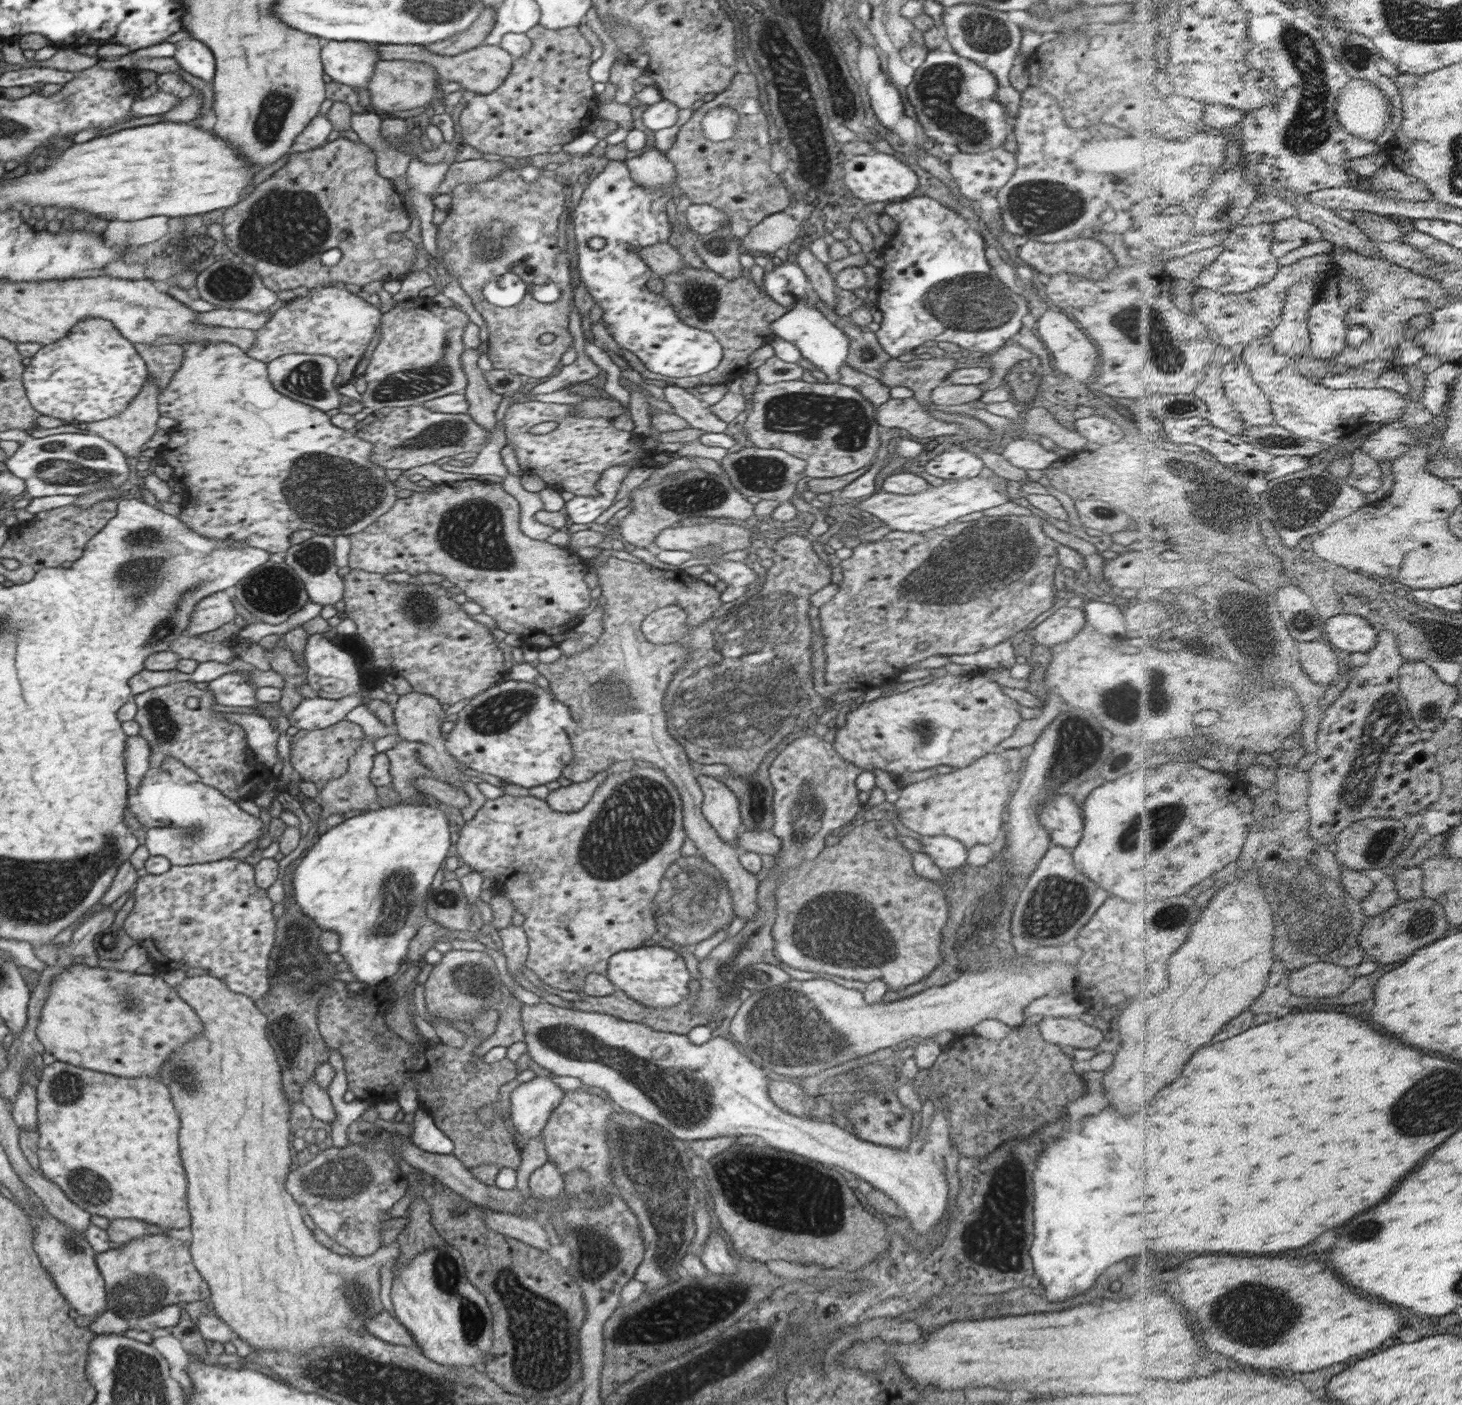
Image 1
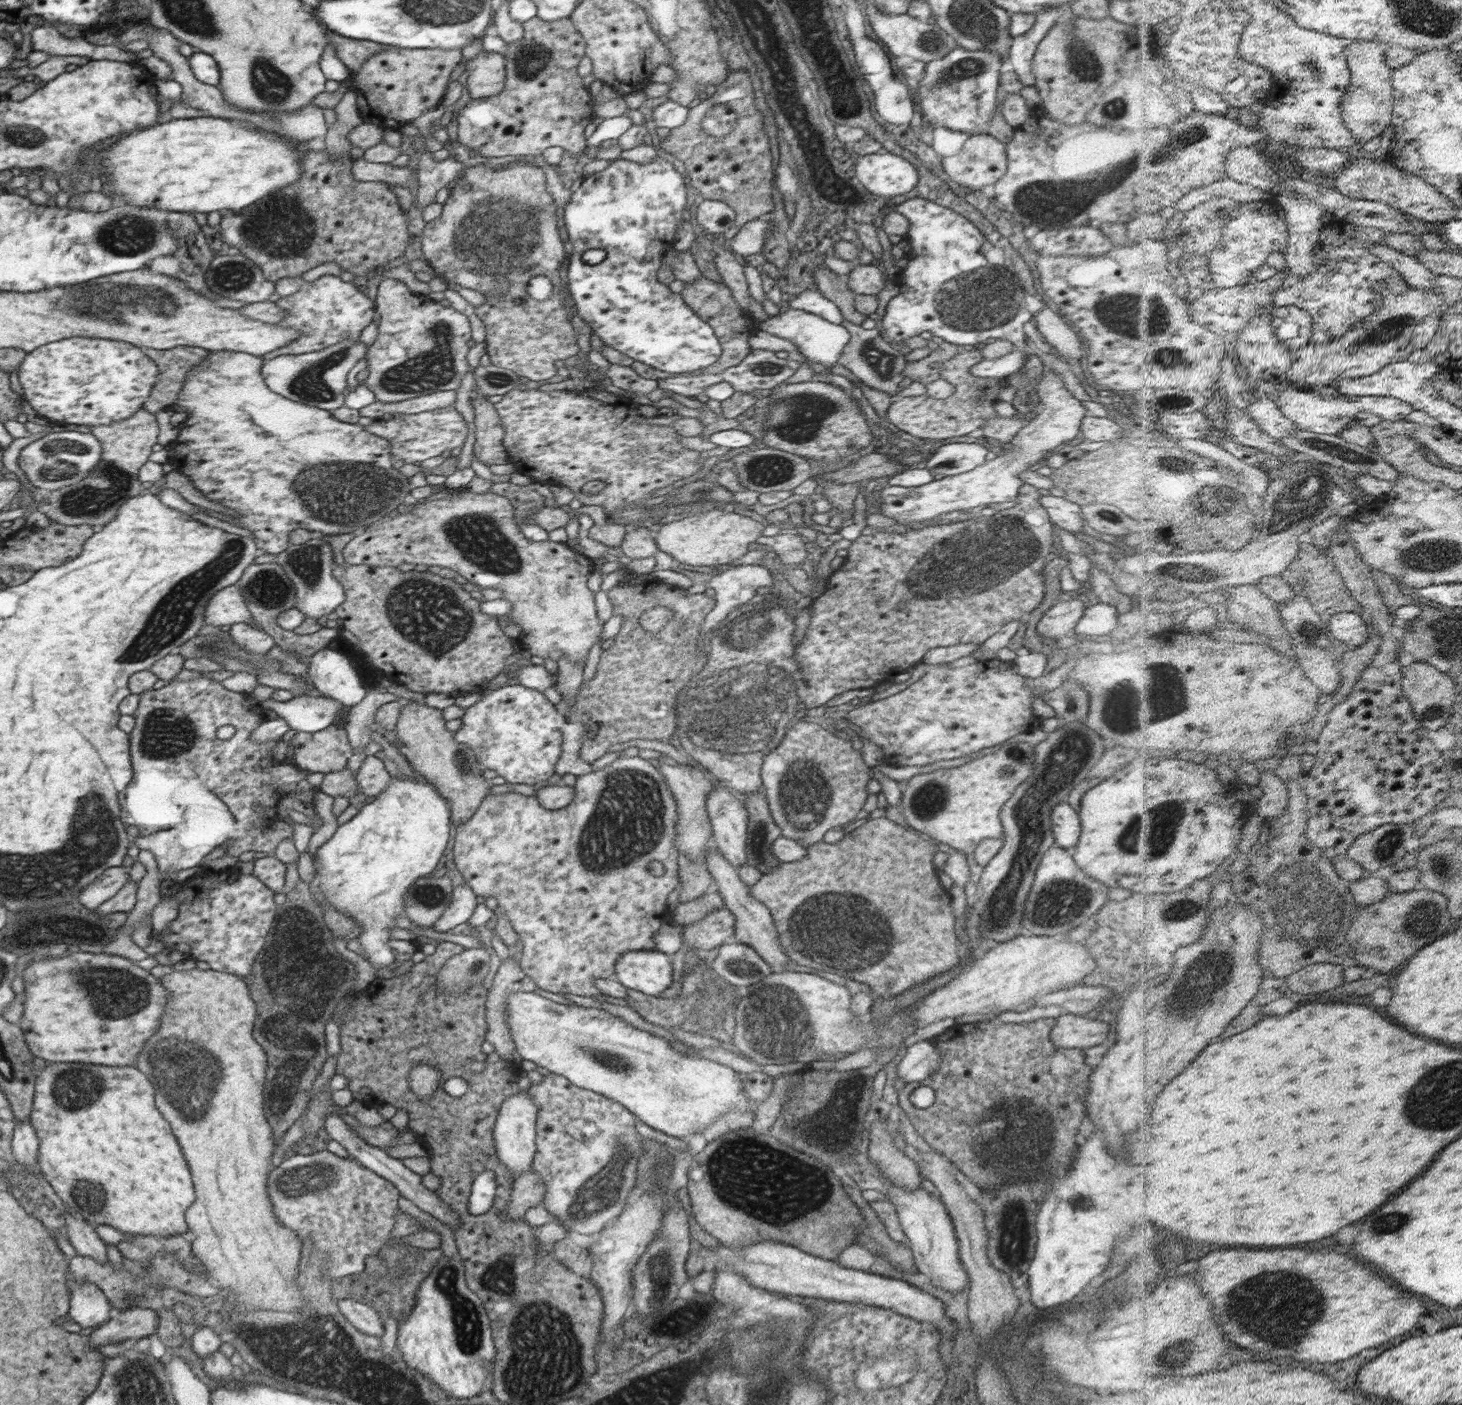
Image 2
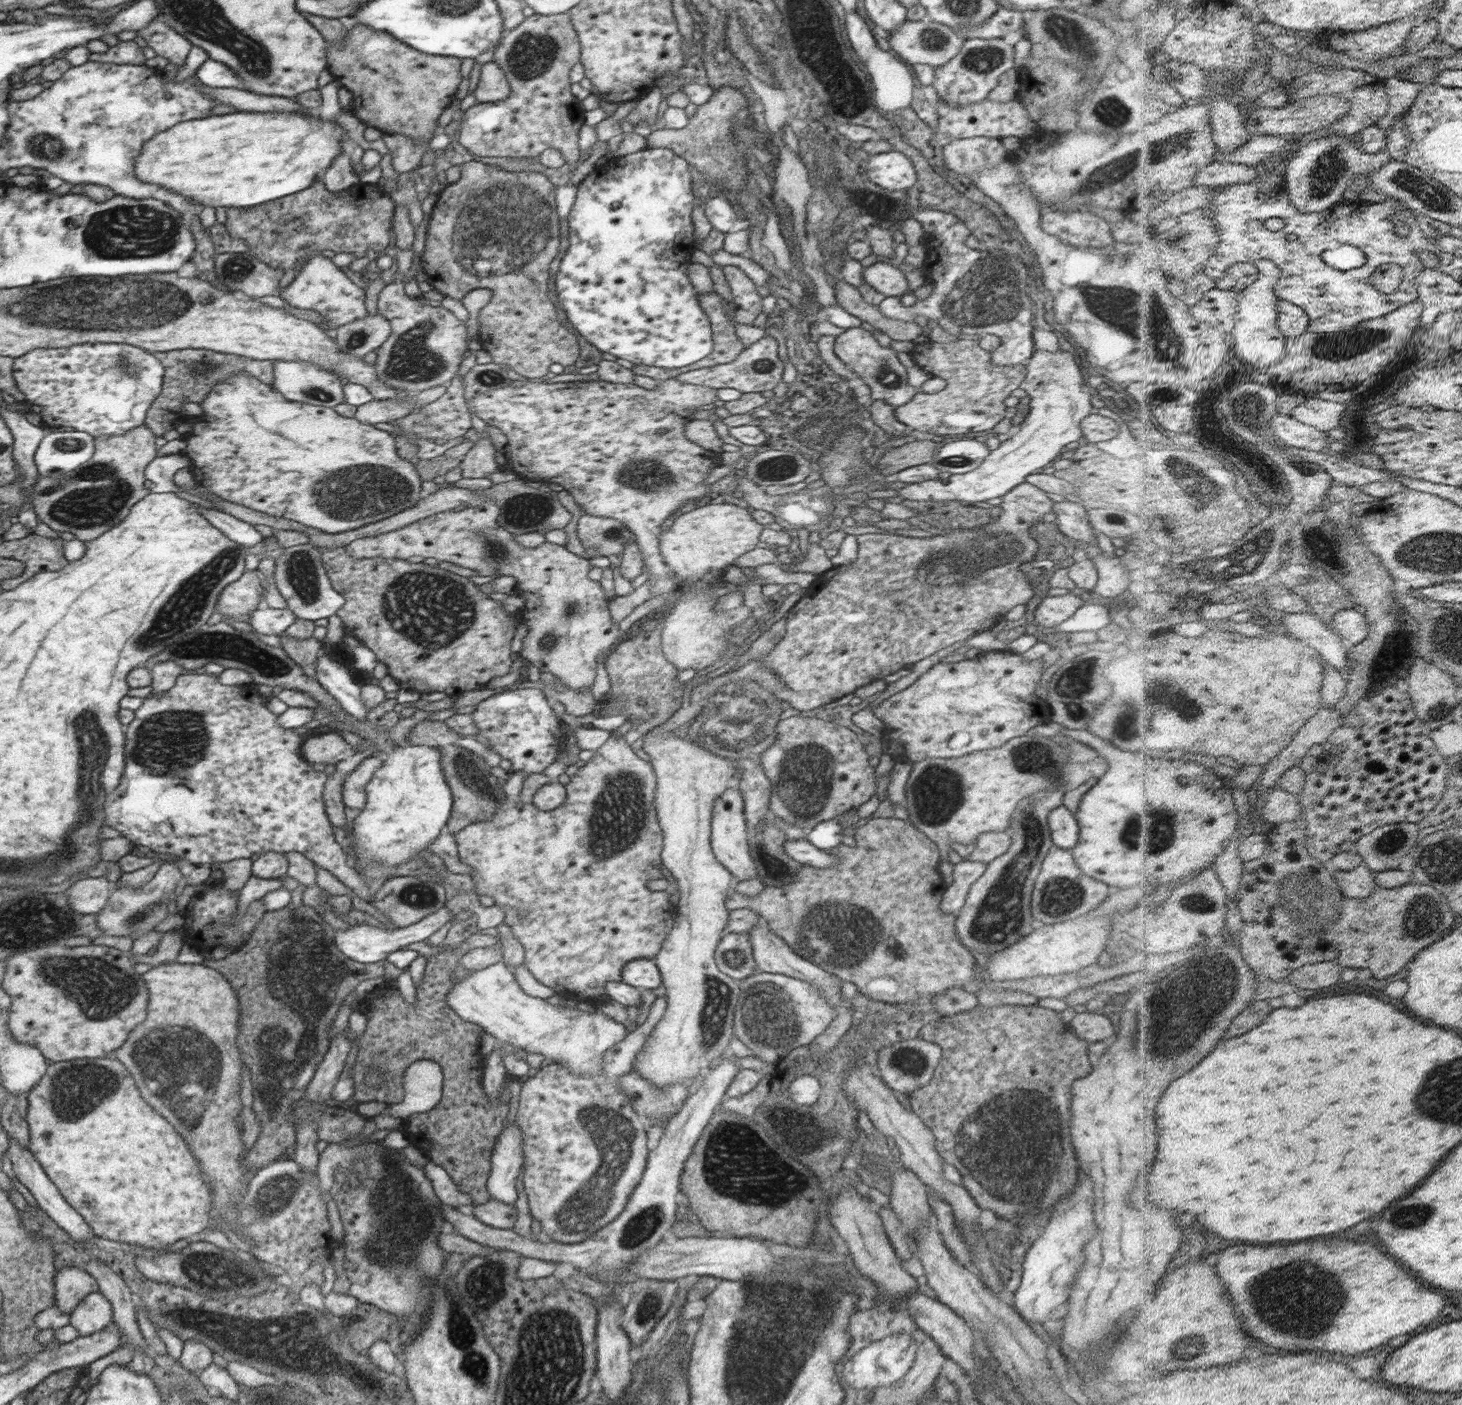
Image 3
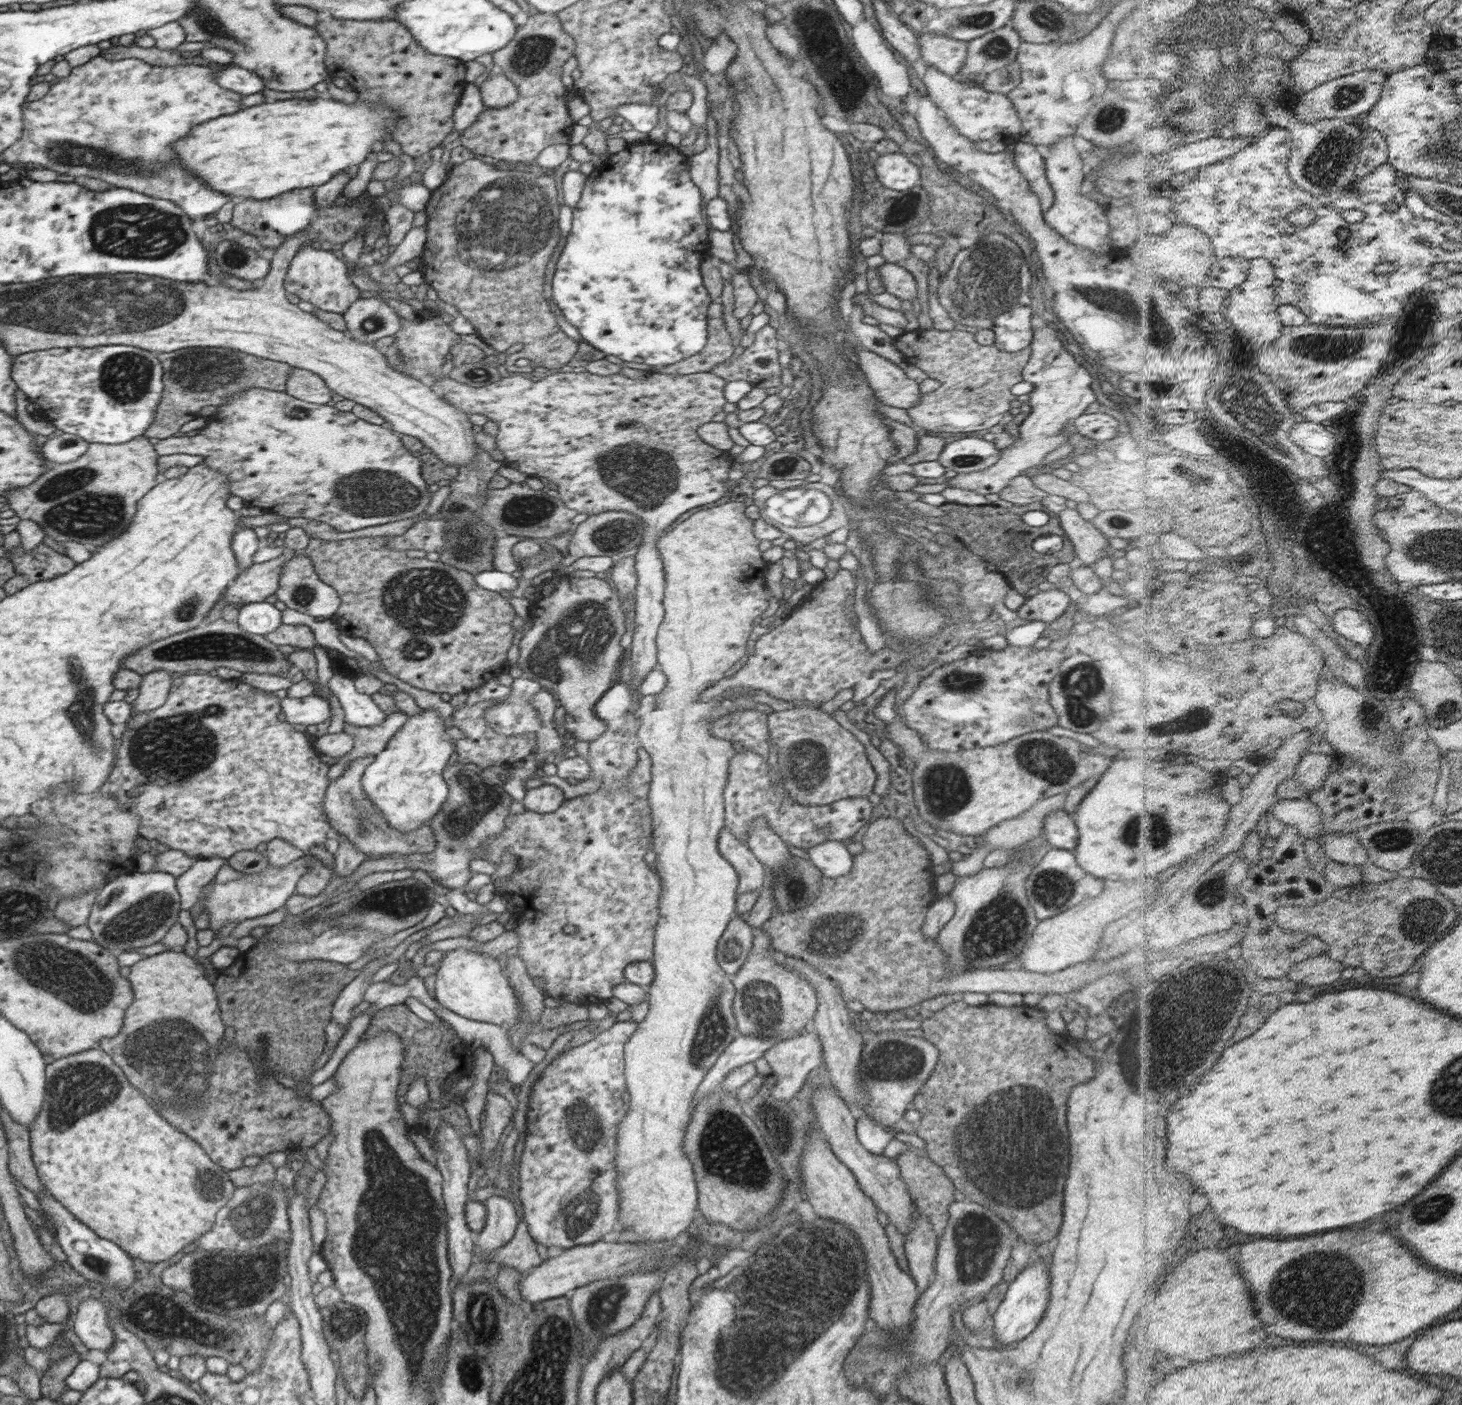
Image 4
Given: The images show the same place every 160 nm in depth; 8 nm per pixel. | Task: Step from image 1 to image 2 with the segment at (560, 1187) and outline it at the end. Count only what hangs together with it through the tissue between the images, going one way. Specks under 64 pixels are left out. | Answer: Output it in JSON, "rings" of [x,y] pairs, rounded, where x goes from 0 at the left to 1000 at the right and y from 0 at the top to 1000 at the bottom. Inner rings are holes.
{"rings":[[[361,832],[351,841],[350,852],[347,856],[347,862],[342,865],[347,868],[358,867],[361,860],[371,857],[371,848],[373,846],[371,838],[366,835],[365,832]]]}

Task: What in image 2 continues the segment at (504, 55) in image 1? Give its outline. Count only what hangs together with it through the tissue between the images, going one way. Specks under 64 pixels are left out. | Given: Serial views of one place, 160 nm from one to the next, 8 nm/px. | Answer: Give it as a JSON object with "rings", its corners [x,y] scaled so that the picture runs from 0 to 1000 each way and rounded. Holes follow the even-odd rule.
{"rings":[[[224,21],[222,24],[225,31],[230,34],[230,40],[239,51],[245,51],[250,42],[263,36],[263,32],[259,31],[236,27]],[[328,37],[327,40],[324,40],[323,43],[320,43],[317,46],[317,51],[320,53],[320,57],[319,60],[320,61],[320,65],[321,69],[324,71],[334,70],[339,67],[342,67],[345,60],[346,56],[346,43],[344,37]]]}

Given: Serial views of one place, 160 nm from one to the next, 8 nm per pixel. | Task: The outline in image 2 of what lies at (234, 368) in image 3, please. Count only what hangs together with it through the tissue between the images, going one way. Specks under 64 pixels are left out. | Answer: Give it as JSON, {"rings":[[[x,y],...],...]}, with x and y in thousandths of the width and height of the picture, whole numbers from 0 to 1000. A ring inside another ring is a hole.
{"rings":[[[121,246],[115,249],[98,248],[99,251],[108,260],[109,267],[107,272],[105,275],[98,290],[103,293],[103,295],[108,295],[108,293],[116,292],[119,288],[121,282],[124,279],[127,268],[134,260],[143,254],[144,250],[137,247]]]}

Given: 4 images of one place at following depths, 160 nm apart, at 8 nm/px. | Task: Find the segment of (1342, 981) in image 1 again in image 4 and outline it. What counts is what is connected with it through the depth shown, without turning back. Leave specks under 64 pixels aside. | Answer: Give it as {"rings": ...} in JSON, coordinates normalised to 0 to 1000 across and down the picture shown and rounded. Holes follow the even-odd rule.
{"rings":[[[910,678],[893,683],[884,688],[882,696],[886,700],[894,700],[897,702],[911,700],[918,696],[919,685],[911,682]]]}

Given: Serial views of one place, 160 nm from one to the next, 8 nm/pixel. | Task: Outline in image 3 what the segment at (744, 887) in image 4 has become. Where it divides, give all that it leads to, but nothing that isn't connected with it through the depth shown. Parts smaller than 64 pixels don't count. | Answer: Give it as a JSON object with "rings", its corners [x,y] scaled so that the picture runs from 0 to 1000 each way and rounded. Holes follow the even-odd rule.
{"rings":[[[503,559],[499,559],[488,571],[486,584],[486,603],[491,614],[501,622],[503,628],[513,626],[518,623],[517,614],[513,608],[512,599],[513,594],[510,584],[508,564]]]}

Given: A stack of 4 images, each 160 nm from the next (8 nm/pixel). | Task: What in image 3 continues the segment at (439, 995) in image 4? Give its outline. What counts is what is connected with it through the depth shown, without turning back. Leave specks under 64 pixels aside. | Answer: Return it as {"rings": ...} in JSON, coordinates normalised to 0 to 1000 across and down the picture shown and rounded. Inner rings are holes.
{"rings":[[[344,683],[330,690],[321,690],[321,694],[308,703],[305,713],[314,726],[328,730],[339,740],[347,742],[360,749],[371,751],[373,757],[382,757],[393,762],[393,765],[408,766],[412,762],[415,747],[428,740],[427,730],[421,727],[411,720],[398,720],[394,717],[378,716],[374,712],[359,707],[352,693]]]}

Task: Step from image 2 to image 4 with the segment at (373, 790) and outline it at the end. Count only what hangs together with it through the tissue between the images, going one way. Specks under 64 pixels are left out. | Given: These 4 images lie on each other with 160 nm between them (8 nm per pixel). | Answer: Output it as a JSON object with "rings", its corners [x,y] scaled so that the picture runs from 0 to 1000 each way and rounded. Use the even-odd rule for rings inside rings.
{"rings":[[[251,537],[250,539],[240,541],[238,547],[233,554],[226,555],[220,573],[226,586],[228,591],[226,595],[230,596],[236,595],[249,608],[254,608],[257,611],[267,609],[268,607],[278,609],[284,606],[286,608],[295,606],[298,604],[298,596],[294,587],[288,588],[286,591],[281,591],[280,592],[271,591],[263,584],[260,576],[252,570],[250,564],[247,560],[247,554],[250,546],[256,542],[256,540],[256,537]]]}

